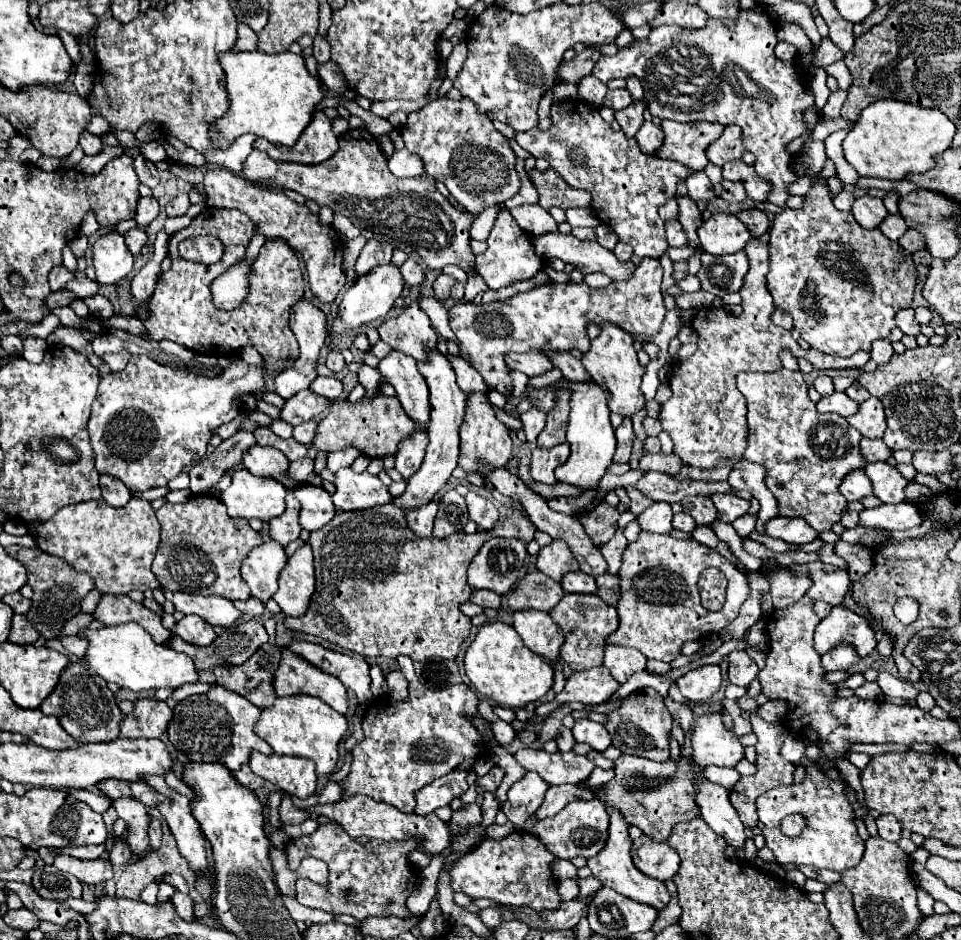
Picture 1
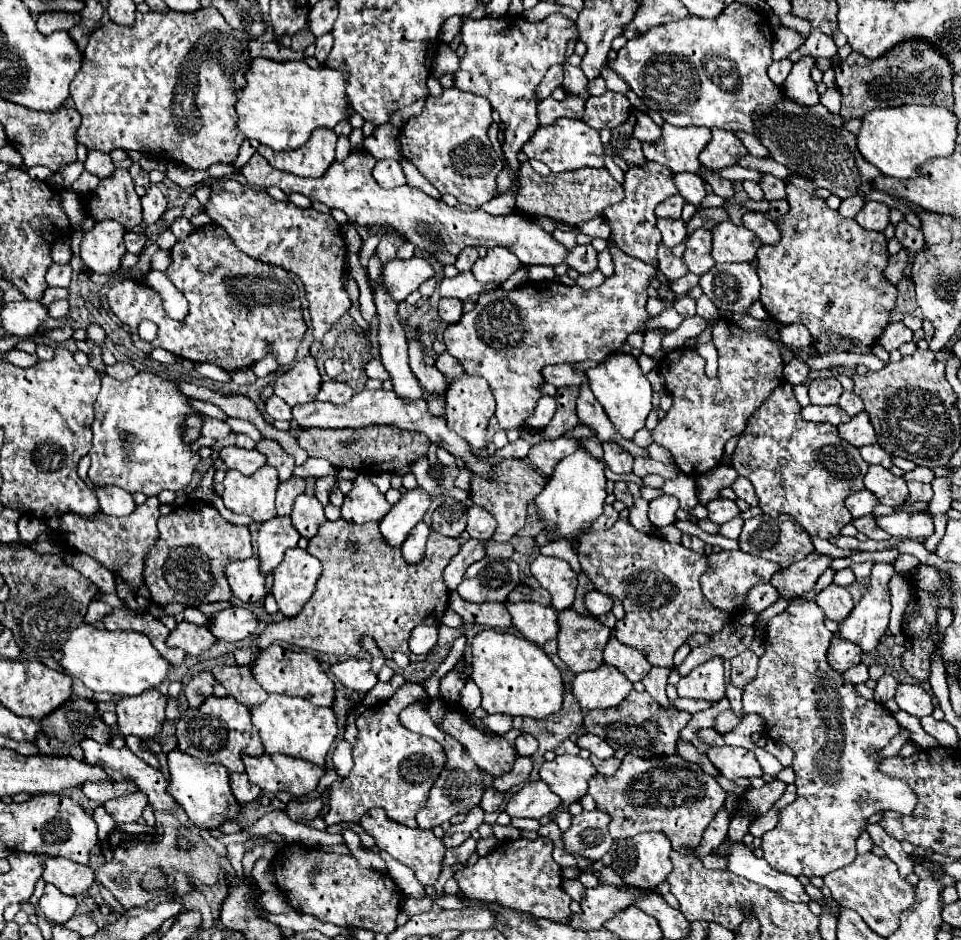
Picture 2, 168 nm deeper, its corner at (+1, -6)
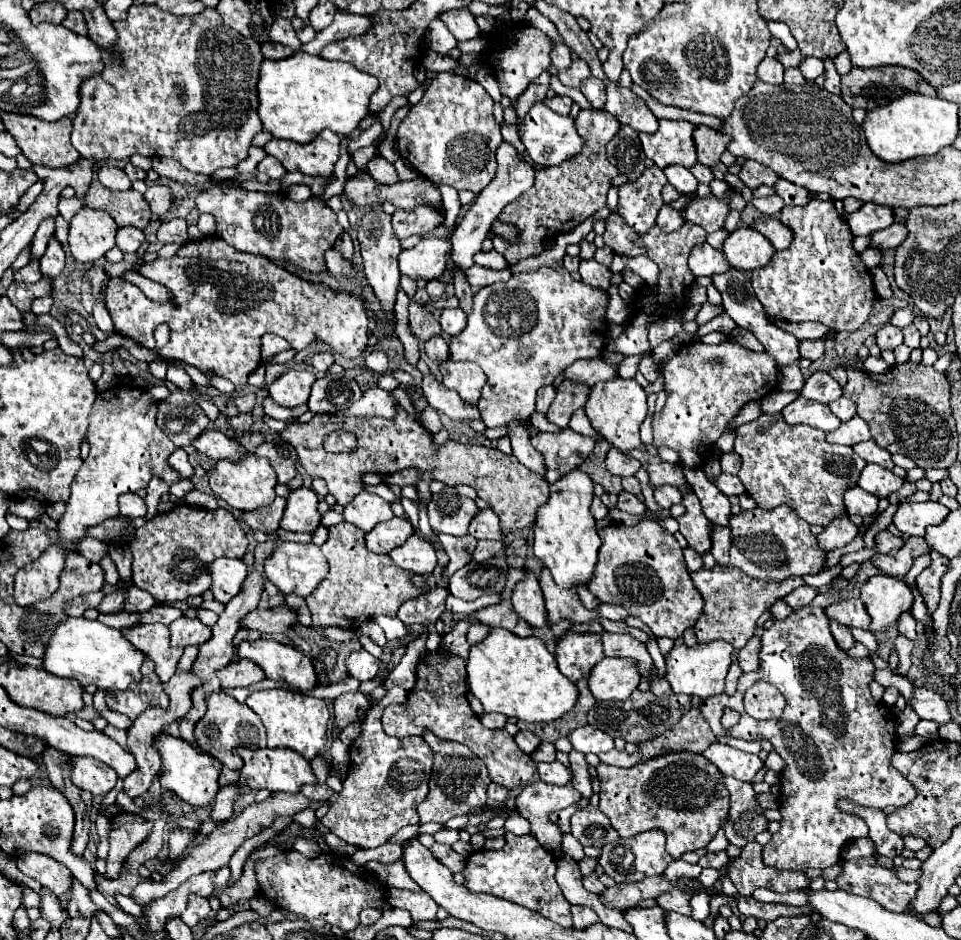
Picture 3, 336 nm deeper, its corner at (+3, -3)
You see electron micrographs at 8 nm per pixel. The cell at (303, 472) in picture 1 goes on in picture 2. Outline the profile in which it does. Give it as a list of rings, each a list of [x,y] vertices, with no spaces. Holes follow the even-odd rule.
[[[292,475],[288,481],[280,481],[278,491],[276,491],[278,515],[290,515],[294,499],[296,499],[296,495],[304,493],[304,487],[306,487],[306,481],[302,477],[296,477],[296,475]]]

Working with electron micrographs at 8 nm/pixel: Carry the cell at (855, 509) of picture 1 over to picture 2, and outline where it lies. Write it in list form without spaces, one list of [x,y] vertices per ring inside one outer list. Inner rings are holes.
[[[864,515],[864,517],[858,517],[858,519],[852,519],[852,525],[854,525],[860,533],[864,533],[868,539],[874,539],[874,541],[882,541],[882,539],[888,539],[888,537],[890,537],[888,533],[884,533],[884,531],[876,525],[876,521],[874,521],[872,515]]]

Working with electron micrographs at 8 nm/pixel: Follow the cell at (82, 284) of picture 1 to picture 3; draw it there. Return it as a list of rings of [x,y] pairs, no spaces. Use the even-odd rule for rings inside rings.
[[[38,280],[36,284],[28,284],[28,286],[24,286],[24,282],[12,282],[6,290],[6,296],[20,312],[30,312],[30,304],[34,298],[50,296],[50,294],[52,294],[52,286],[46,280]]]

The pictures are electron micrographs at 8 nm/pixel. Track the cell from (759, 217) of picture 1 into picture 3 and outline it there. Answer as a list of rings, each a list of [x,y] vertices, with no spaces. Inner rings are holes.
[[[762,216],[754,222],[754,230],[758,230],[760,234],[764,234],[772,246],[776,250],[786,250],[794,238],[792,230],[788,226],[784,226],[778,218],[772,218],[772,216]]]

